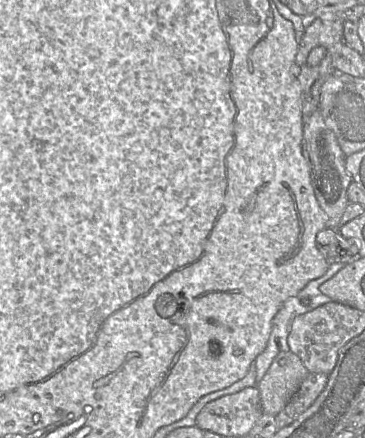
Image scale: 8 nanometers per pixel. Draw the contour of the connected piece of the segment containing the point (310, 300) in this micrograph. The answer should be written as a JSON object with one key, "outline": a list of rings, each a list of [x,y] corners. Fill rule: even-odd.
{"outline":[[[344,262],[329,264],[327,271],[322,276],[308,282],[297,295],[288,298],[282,304],[273,319],[272,330],[267,345],[263,352],[254,360],[257,384],[264,377],[275,357],[281,352],[290,351],[287,339],[293,320],[298,315],[332,301],[330,297],[320,291],[320,285],[336,274],[346,264]]]}

